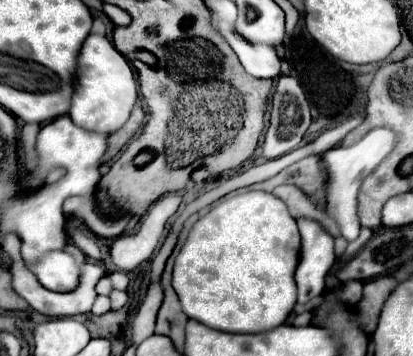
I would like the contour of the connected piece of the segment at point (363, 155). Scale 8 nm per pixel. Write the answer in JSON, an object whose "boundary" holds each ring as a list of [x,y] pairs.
{"boundary":[[[373,128],[369,130],[359,142],[351,146],[335,146],[321,154],[321,160],[327,170],[327,184],[325,184],[325,200],[327,200],[327,214],[337,222],[341,236],[345,240],[353,240],[359,236],[359,218],[357,218],[357,192],[365,176],[369,176],[395,148],[395,134],[389,128]]]}

